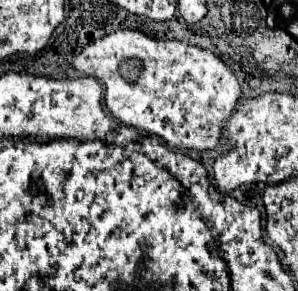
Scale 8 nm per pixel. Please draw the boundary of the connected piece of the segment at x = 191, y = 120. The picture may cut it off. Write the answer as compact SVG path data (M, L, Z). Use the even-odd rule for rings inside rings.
M125 29L123 33L111 33L93 41L73 59L73 67L89 77L103 81L105 105L113 109L113 117L129 127L159 135L169 147L177 149L215 149L223 139L225 121L241 97L239 79L215 53L181 41L153 39L137 29ZM125 63L129 65L129 77L123 75Z

